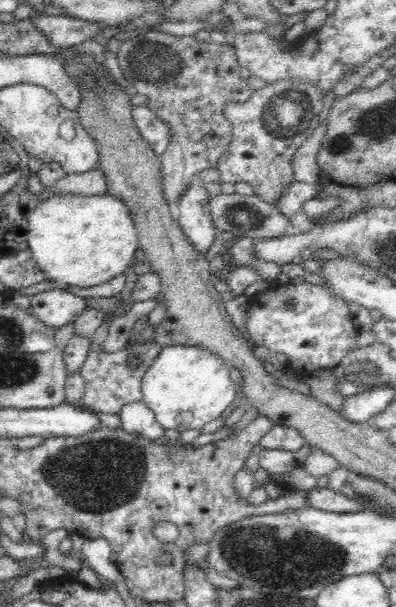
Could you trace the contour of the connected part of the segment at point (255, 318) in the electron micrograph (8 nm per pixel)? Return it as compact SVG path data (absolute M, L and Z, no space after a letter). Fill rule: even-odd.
M305 281L297 284L274 284L249 301L247 341L268 348L269 352L285 354L295 374L312 373L319 369L333 370L348 352L357 348L360 331L353 323L349 303L321 285ZM289 298L295 298L293 308L285 305Z

